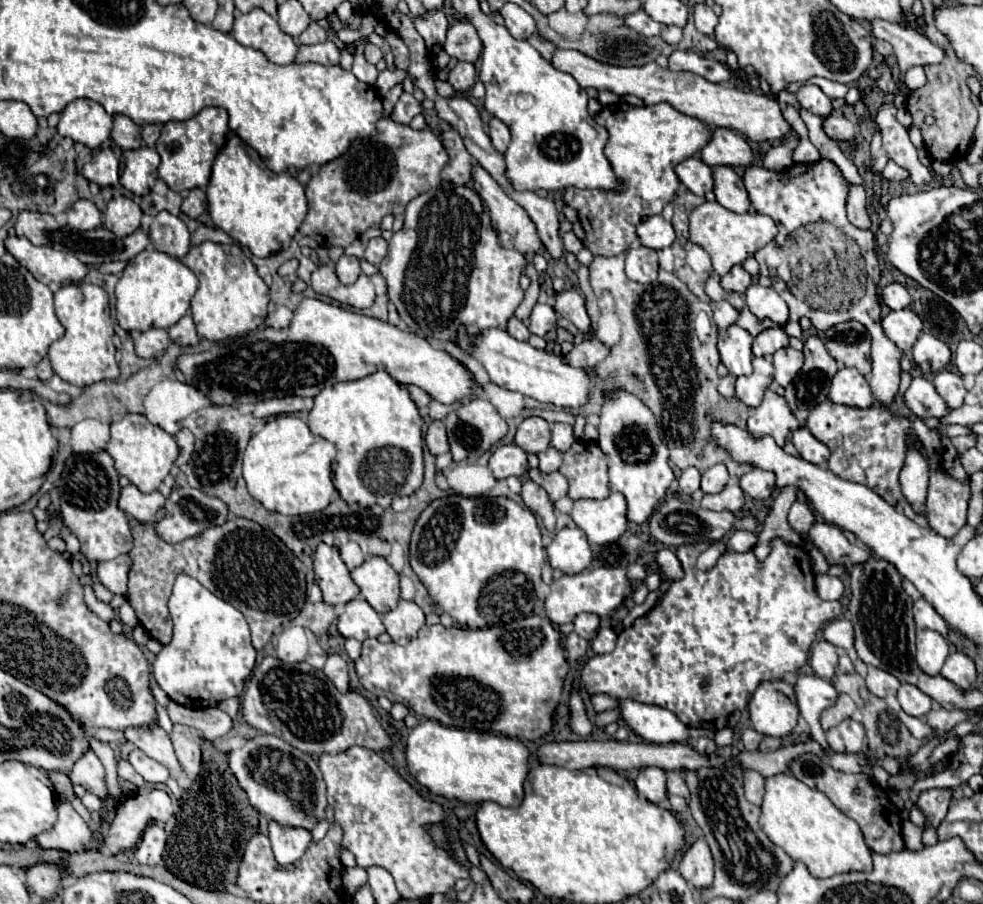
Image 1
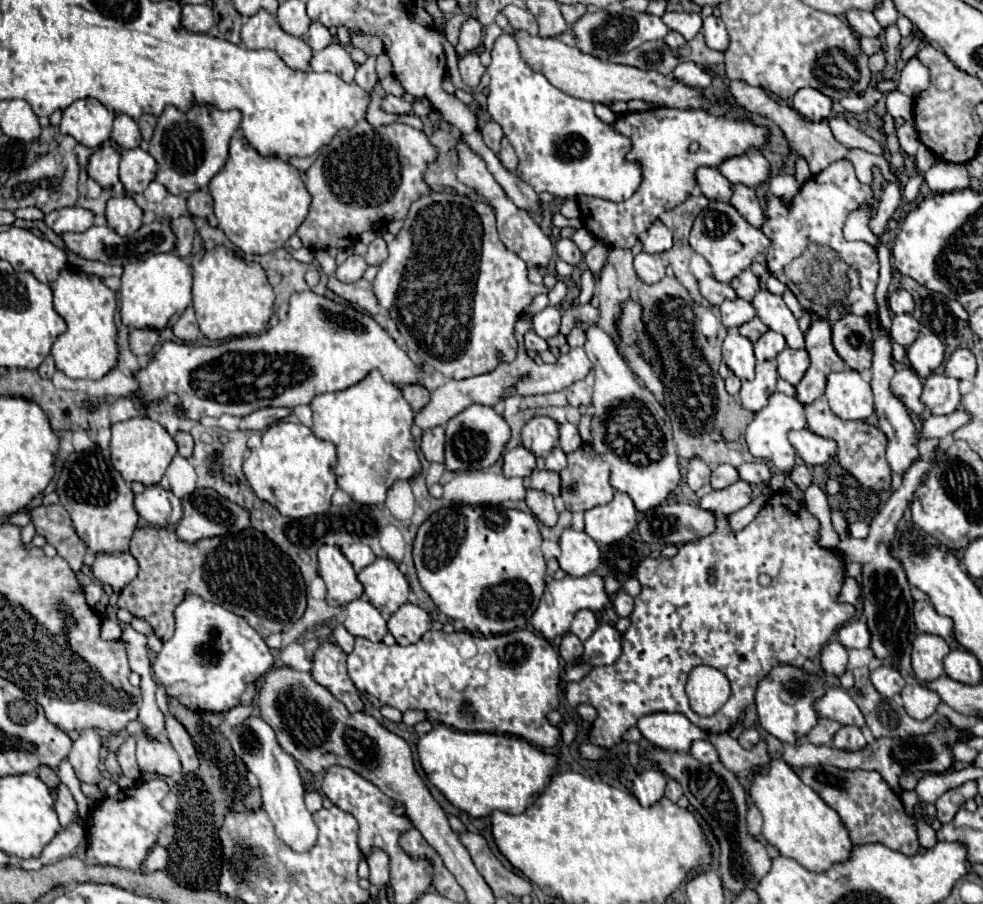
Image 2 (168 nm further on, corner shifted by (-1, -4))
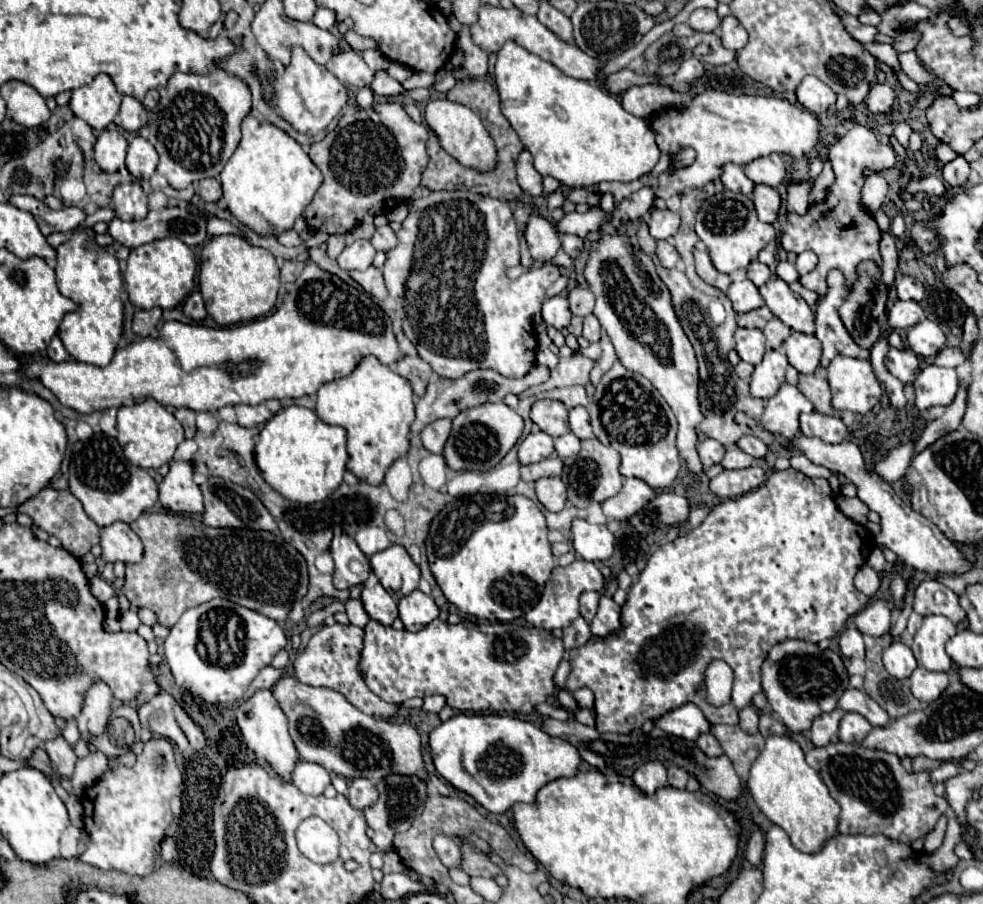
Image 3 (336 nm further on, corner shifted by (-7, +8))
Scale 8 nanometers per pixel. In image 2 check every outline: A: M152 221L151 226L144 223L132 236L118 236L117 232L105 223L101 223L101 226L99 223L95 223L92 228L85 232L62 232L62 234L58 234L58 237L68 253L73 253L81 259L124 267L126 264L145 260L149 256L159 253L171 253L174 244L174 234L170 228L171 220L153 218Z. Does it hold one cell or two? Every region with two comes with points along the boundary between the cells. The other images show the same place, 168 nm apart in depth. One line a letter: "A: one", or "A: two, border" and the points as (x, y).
A: one

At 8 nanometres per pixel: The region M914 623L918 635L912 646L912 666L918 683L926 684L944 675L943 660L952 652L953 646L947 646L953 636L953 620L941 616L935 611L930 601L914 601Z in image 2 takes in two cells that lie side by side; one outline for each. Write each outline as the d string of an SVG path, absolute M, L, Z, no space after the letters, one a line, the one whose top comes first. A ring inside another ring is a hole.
M914 601L914 623L918 633L937 635L946 640L953 636L953 620L937 613L930 601Z
M918 633L912 646L912 666L918 683L926 684L944 675L943 660L952 652L949 640Z

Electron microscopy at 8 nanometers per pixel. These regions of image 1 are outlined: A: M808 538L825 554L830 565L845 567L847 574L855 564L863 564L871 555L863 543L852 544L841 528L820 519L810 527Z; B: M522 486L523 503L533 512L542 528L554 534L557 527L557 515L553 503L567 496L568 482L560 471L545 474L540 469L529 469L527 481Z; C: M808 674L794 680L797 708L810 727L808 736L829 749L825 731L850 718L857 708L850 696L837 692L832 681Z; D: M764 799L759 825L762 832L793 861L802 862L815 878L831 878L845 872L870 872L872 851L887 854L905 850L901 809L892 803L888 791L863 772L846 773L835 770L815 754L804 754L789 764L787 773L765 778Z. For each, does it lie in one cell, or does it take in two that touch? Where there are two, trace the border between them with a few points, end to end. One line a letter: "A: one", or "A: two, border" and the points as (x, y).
A: one
B: two, border (527, 478), (535, 481), (553, 502)
C: two, border (839, 693), (836, 696), (835, 702), (820, 715), (819, 724), (824, 731)
D: two, border (788, 772), (809, 787), (819, 789), (848, 815), (857, 824), (863, 840), (871, 851)

